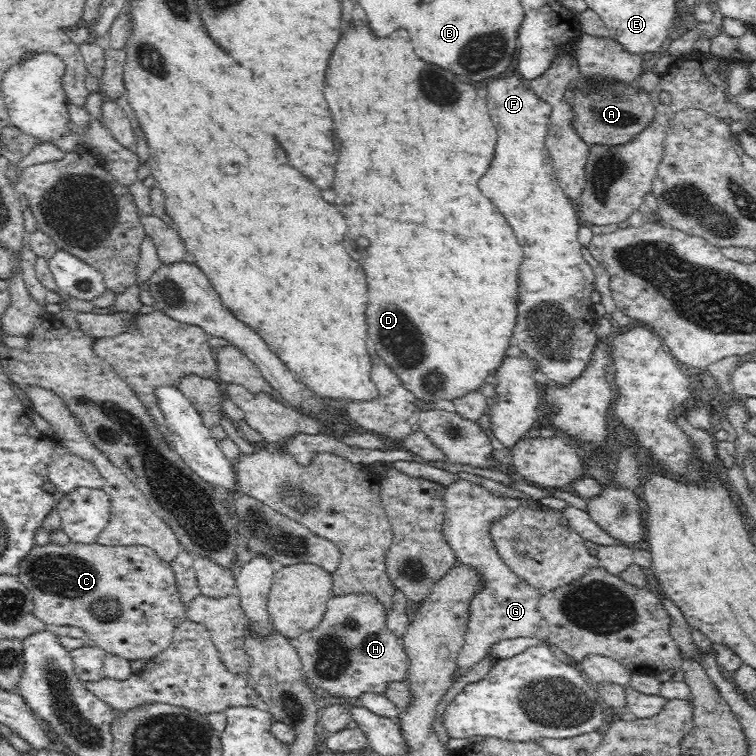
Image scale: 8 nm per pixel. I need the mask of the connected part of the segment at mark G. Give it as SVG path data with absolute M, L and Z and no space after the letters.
M462 478L445 487L443 499L445 510L443 535L447 543L454 549L458 561L476 569L486 581L480 588L480 592L472 598L469 606L467 630L463 637L463 644L458 650L456 668L452 672L452 682L456 682L460 676L464 676L470 670L470 666L484 660L488 656L490 646L500 640L524 637L547 641L548 624L543 620L536 605L543 592L531 587L510 571L510 568L497 556L496 547L493 546L492 539L488 535L490 520L510 512L510 508L522 505L522 507L536 509L543 506L537 501L494 496L483 486Z

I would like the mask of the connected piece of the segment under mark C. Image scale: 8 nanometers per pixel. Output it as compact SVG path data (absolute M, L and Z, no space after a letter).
M68 541L62 546L52 542L46 545L36 544L32 551L23 558L17 570L21 584L31 593L32 612L45 626L72 626L80 628L90 640L95 642L96 647L104 649L106 653L114 654L125 658L126 660L142 660L142 658L152 658L154 654L162 652L170 640L177 625L187 620L187 609L180 603L179 593L175 586L173 569L168 562L161 560L160 556L154 550L144 545L126 545L126 546L104 546L100 543L82 544L74 541Z

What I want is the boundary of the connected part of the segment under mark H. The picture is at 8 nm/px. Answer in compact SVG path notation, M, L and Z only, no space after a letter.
M344 593L334 595L328 600L322 621L312 631L308 630L292 644L302 663L302 670L314 690L328 692L332 697L359 699L366 693L372 692L383 695L391 682L404 682L409 678L409 658L404 650L401 639L388 629L387 610L374 594Z

